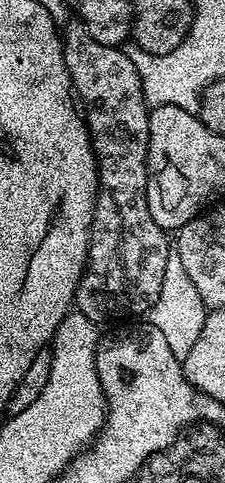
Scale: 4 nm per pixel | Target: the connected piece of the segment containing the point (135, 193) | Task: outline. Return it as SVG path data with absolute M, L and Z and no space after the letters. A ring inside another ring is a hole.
M75 18L62 29L61 39L63 41L63 61L67 67L67 73L71 79L71 91L78 107L81 109L83 121L87 123L87 132L91 135L91 149L95 151L95 165L99 171L99 193L95 195L95 209L93 210L93 222L91 223L91 241L87 247L87 268L83 271L83 277L79 283L79 289L75 291L75 304L77 311L85 314L96 326L103 326L106 320L123 320L126 316L139 318L142 314L150 313L151 307L157 302L161 294L161 282L165 278L165 262L169 258L172 249L169 247L168 233L157 222L153 222L153 214L149 214L147 205L147 151L149 150L149 118L151 113L145 94L143 93L143 83L141 74L137 70L135 60L127 57L123 53L122 47L101 46L93 34L89 34L86 24L82 20Z

